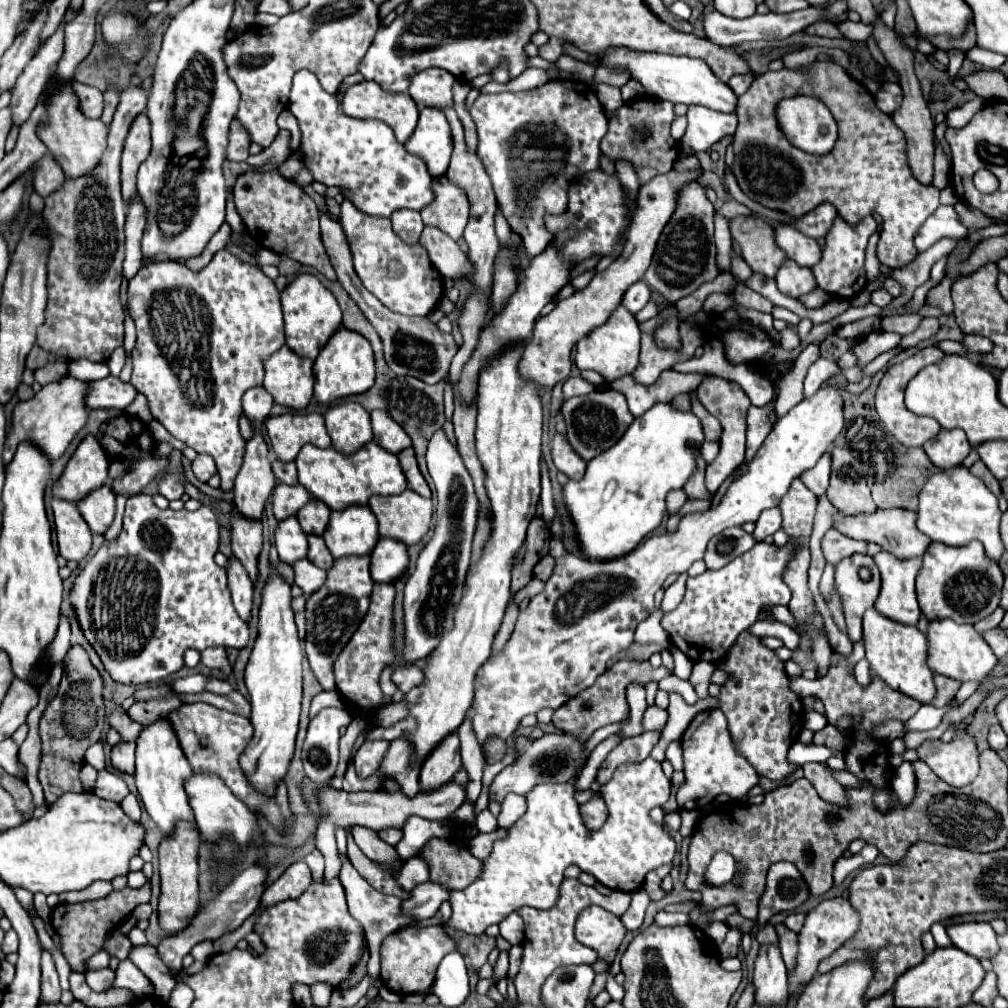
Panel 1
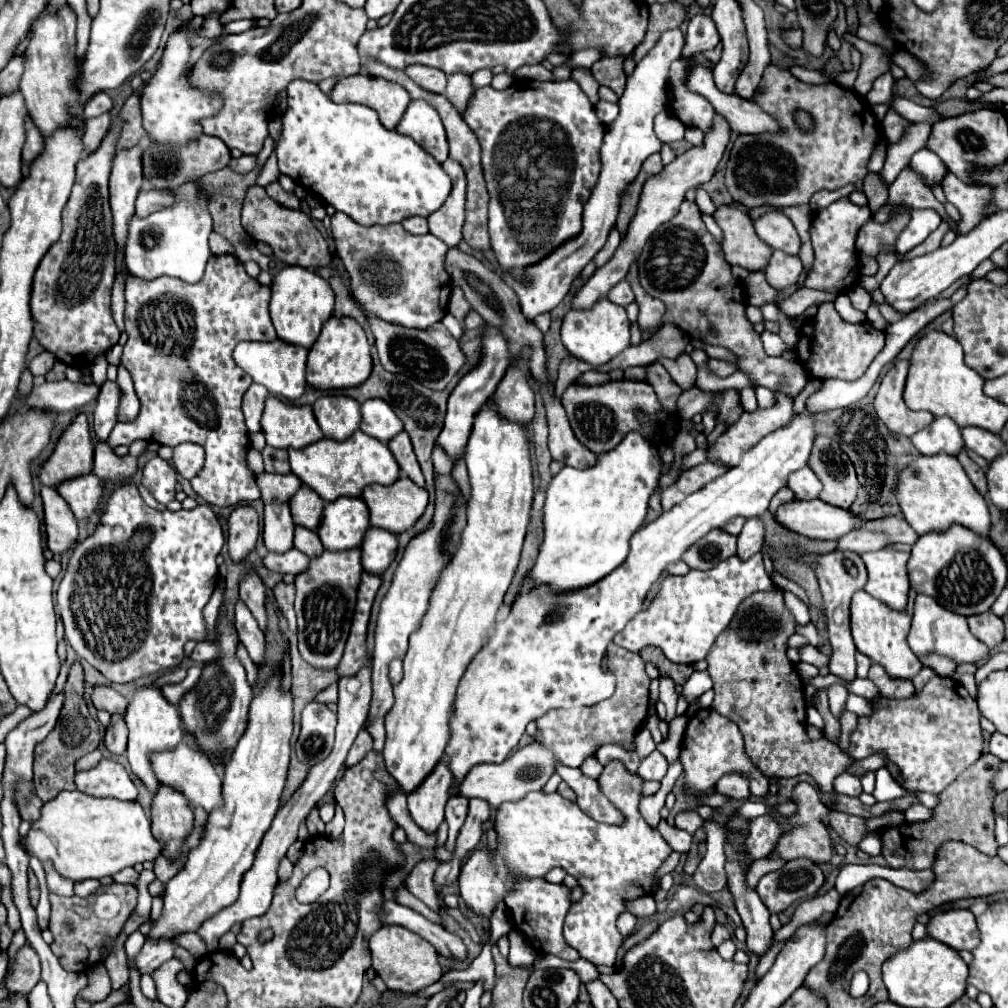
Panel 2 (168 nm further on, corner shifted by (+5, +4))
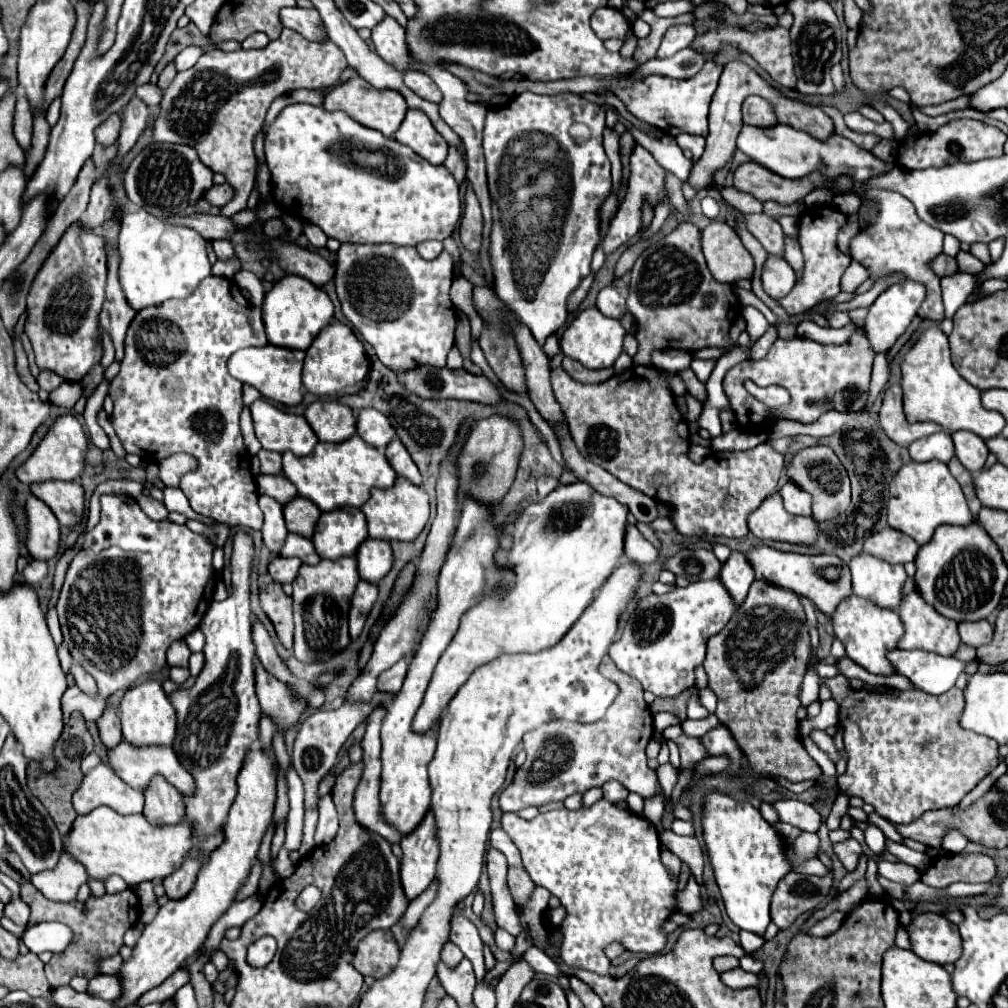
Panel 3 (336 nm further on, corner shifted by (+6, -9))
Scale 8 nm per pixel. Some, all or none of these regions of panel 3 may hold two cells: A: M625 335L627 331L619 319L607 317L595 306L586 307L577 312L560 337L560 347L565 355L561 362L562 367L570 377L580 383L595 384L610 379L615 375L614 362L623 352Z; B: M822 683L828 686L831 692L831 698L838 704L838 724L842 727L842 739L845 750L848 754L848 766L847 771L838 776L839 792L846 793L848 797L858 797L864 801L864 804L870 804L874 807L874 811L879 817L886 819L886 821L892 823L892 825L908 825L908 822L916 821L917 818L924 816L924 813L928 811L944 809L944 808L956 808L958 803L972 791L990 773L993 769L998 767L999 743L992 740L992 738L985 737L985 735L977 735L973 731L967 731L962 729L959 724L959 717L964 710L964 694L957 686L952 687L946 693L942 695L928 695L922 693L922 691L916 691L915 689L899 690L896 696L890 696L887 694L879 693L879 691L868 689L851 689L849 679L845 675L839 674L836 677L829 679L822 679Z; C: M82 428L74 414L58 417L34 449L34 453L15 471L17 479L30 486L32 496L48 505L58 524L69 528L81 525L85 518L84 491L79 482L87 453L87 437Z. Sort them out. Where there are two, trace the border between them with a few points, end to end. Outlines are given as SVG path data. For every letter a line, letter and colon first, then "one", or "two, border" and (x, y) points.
A: two, border (564, 356), (575, 359), (592, 369), (612, 367)
B: one
C: two, border (78, 480), (49, 479), (41, 480), (30, 486)

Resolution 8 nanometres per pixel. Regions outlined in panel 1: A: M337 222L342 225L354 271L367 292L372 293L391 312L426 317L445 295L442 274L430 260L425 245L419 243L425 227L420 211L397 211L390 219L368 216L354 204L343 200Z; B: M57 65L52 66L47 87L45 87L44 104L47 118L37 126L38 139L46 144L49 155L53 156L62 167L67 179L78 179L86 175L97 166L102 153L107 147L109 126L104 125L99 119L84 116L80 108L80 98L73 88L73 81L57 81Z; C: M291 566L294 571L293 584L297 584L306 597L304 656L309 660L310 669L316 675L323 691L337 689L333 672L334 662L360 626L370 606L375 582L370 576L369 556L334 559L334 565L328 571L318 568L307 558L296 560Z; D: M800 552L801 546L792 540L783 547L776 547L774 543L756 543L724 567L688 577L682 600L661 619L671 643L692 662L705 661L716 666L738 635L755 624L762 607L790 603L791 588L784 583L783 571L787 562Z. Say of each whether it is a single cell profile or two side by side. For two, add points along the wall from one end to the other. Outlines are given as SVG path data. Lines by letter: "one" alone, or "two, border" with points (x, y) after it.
A: two, border (389, 219), (392, 228), (405, 241), (409, 243), (418, 242)
B: one
C: two, border (327, 571), (321, 585), (306, 597)
D: one

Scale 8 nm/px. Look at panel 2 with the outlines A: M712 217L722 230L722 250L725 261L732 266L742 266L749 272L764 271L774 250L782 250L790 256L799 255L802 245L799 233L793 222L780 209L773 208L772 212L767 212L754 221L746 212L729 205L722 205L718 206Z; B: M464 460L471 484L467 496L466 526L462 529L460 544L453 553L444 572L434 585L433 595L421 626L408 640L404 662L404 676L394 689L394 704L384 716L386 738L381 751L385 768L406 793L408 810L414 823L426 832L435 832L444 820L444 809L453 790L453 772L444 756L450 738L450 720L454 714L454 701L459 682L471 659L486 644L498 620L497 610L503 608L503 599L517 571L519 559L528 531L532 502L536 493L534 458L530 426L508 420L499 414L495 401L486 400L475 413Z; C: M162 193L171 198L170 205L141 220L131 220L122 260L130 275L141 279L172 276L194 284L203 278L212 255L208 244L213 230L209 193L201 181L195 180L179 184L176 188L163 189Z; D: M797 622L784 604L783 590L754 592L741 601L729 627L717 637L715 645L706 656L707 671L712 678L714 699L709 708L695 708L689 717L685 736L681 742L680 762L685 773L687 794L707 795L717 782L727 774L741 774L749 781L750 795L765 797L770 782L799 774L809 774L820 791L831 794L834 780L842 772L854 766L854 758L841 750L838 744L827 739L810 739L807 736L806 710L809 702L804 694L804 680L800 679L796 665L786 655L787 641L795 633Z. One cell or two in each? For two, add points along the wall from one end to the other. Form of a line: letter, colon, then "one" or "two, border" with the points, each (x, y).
A: two, border (754, 221), (753, 226), (756, 234), (774, 249)
B: two, border (443, 755), (422, 782), (406, 793)
C: one
D: two, border (709, 707), (728, 717), (738, 727), (743, 739), (746, 755), (771, 780)

